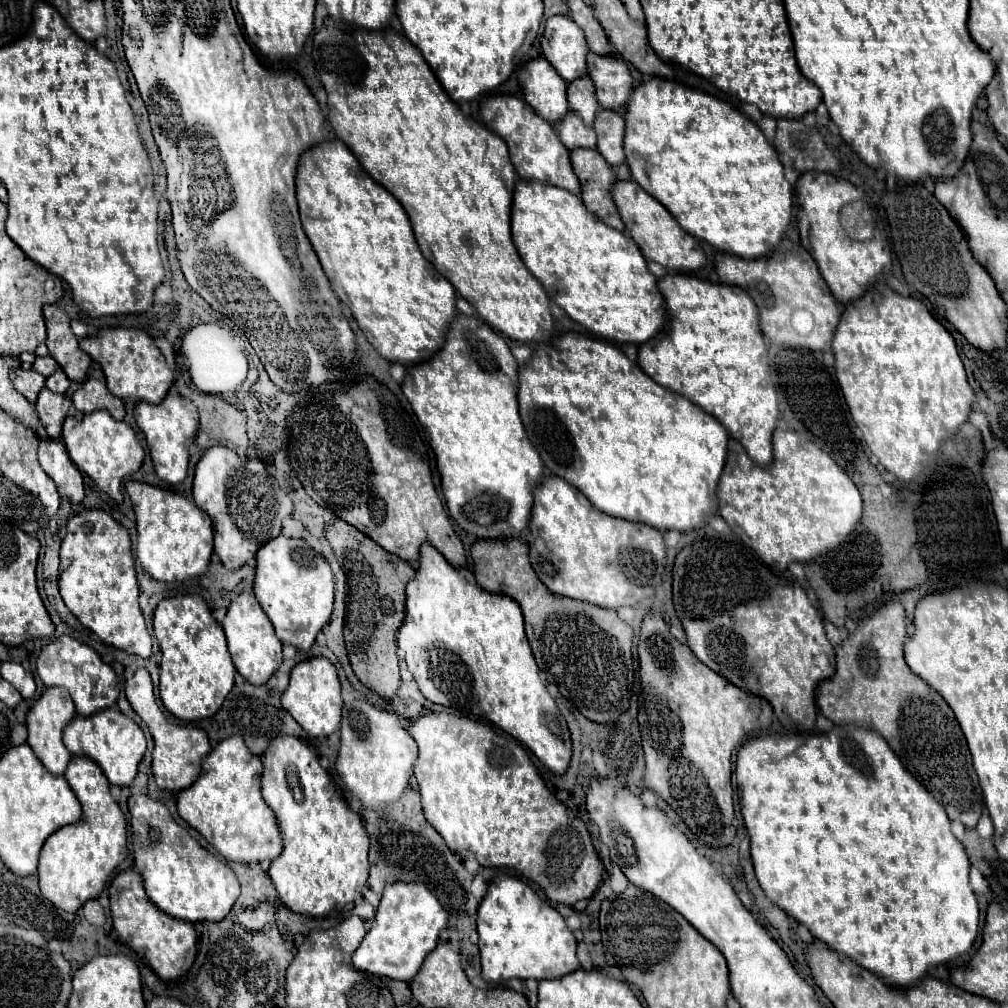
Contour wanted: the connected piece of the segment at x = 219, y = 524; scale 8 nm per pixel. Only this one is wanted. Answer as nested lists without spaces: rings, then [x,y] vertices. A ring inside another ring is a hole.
[[[222,445],[210,447],[198,461],[192,495],[194,503],[210,515],[214,525],[214,553],[230,571],[254,559],[264,543],[280,535],[282,521],[292,515],[290,497],[266,471],[266,465],[258,457],[242,459]]]

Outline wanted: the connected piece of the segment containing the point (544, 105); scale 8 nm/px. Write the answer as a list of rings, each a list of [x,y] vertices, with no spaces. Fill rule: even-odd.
[[[544,57],[528,61],[520,73],[520,83],[524,99],[550,125],[562,121],[562,117],[570,111],[566,99],[568,85]]]

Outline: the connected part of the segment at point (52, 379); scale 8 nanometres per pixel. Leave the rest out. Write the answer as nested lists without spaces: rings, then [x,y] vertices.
[[[58,369],[54,375],[50,375],[50,377],[46,379],[46,387],[48,387],[52,393],[64,395],[64,393],[66,393],[66,389],[70,387],[70,381],[68,381],[68,377],[64,375],[64,371],[62,371],[62,369]]]

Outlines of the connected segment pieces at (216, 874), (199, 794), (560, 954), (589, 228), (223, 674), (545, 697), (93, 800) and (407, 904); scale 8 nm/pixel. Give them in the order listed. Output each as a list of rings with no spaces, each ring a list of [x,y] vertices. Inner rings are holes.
[[[130,795],[128,799],[128,809],[130,809],[130,827],[132,827],[132,845],[134,845],[134,869],[142,875],[144,879],[144,889],[154,905],[162,909],[166,915],[174,919],[184,919],[188,923],[198,923],[198,921],[212,921],[218,923],[222,921],[232,905],[236,903],[240,895],[240,883],[234,875],[234,871],[222,863],[216,855],[206,851],[184,827],[180,827],[172,817],[166,805],[160,801],[150,799],[148,795]]]
[[[242,737],[220,741],[202,761],[200,777],[178,795],[180,817],[194,827],[226,861],[262,863],[282,853],[282,839],[272,809],[260,795],[260,757],[252,755]]]
[[[508,875],[496,877],[488,885],[488,893],[482,899],[478,907],[478,947],[480,947],[480,957],[482,957],[482,977],[484,981],[508,981],[508,979],[556,979],[564,977],[580,967],[578,957],[576,957],[576,937],[574,933],[566,927],[564,917],[544,899],[532,891],[524,881]]]
[[[518,181],[512,201],[512,239],[548,297],[592,335],[642,345],[666,323],[666,303],[638,245],[590,213],[580,197],[554,185]]]
[[[198,595],[164,599],[154,611],[154,635],[160,643],[160,699],[164,707],[182,721],[212,717],[234,687],[234,663],[220,623],[212,617],[206,601]]]
[[[426,543],[416,577],[406,585],[406,619],[396,643],[428,701],[490,721],[524,743],[554,775],[568,771],[572,759],[570,731],[538,677],[516,601],[468,583]]]
[[[72,757],[64,777],[82,805],[82,819],[46,839],[39,856],[38,880],[42,895],[52,905],[74,913],[86,901],[98,899],[112,871],[126,859],[126,819],[110,795],[108,779],[94,761]]]
[[[422,883],[386,885],[374,917],[374,925],[370,927],[352,957],[354,969],[376,977],[388,977],[410,983],[422,967],[424,957],[436,949],[438,935],[442,929],[446,929],[446,923],[448,913],[438,903],[434,893],[428,891]]]

